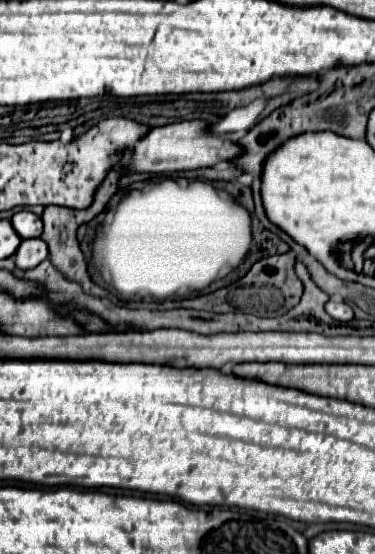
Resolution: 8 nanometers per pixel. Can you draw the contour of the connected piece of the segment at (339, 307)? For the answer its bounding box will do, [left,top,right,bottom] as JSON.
[325,300,353,322]

